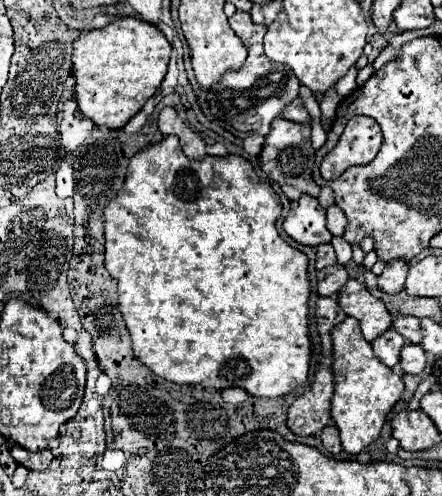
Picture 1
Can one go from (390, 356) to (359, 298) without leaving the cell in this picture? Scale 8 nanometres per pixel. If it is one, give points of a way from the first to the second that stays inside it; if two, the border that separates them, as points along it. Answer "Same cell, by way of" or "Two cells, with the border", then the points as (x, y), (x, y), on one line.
Two cells, with the border (371, 342), (375, 341), (382, 333), (385, 333), (393, 326)

